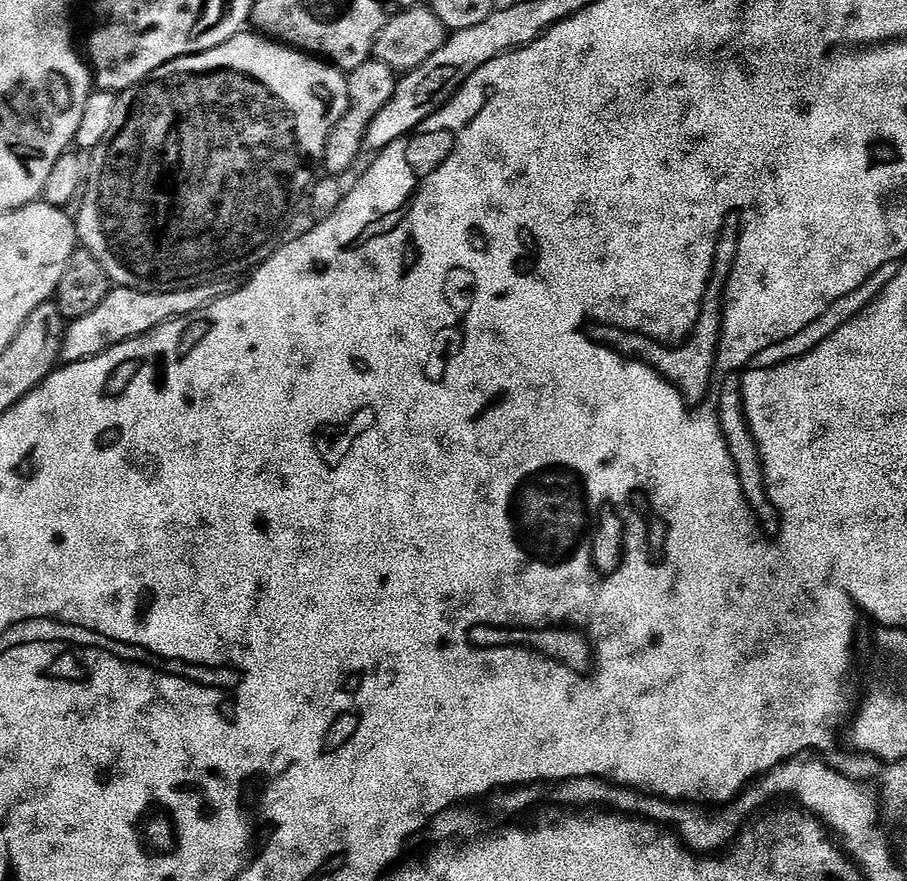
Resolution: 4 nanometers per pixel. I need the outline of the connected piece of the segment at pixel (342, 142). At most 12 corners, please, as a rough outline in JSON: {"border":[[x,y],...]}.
{"border":[[370,58],[351,69],[348,109],[330,130],[323,167],[344,171],[390,102],[398,73]]}

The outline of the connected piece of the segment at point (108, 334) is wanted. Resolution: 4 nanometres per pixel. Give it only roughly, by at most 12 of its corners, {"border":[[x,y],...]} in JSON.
{"border":[[113,287],[65,327],[63,363],[203,308],[210,289]]}

